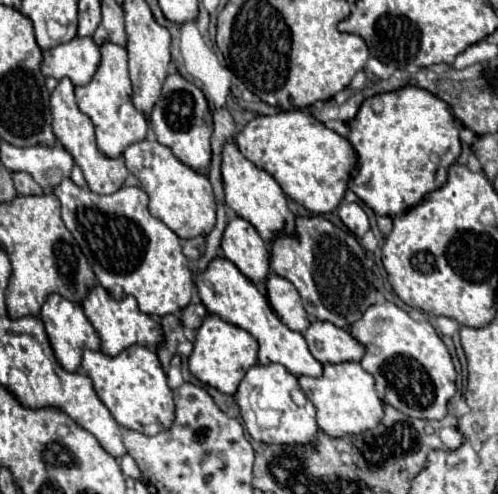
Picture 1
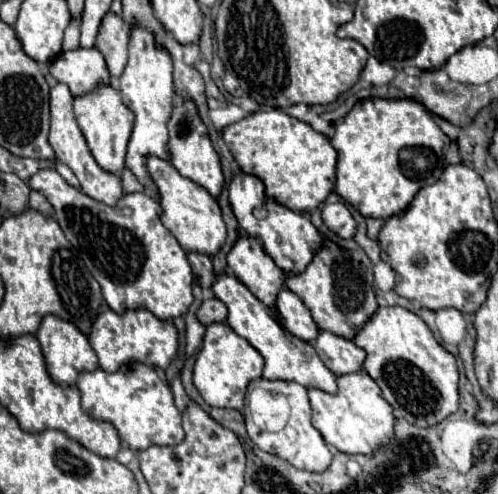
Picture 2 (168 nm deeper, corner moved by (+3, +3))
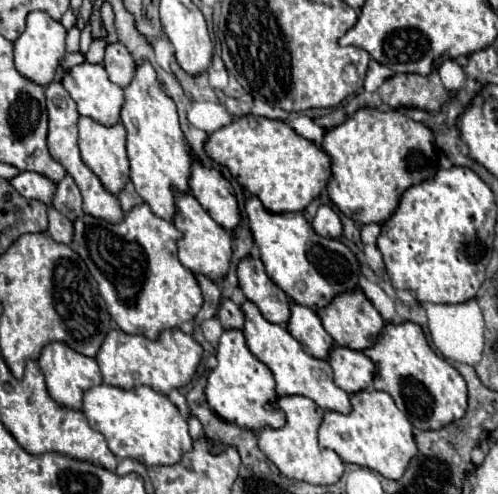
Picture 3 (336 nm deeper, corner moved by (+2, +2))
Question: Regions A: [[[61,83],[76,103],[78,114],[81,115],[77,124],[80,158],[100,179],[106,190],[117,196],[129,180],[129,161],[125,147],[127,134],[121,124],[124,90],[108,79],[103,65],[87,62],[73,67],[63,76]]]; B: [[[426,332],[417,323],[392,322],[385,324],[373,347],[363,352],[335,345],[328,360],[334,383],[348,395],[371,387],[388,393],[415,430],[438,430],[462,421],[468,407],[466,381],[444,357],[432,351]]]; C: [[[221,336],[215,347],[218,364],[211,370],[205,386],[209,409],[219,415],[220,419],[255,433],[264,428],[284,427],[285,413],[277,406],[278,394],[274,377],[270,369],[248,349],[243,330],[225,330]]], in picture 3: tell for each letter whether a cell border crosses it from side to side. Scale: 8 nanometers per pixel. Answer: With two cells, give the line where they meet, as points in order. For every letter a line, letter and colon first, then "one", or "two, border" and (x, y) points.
A: two, border (81, 116), (88, 116), (106, 126), (113, 125), (118, 121), (120, 122)
B: two, border (363, 351), (375, 366), (373, 379), (370, 384), (372, 386)
C: one

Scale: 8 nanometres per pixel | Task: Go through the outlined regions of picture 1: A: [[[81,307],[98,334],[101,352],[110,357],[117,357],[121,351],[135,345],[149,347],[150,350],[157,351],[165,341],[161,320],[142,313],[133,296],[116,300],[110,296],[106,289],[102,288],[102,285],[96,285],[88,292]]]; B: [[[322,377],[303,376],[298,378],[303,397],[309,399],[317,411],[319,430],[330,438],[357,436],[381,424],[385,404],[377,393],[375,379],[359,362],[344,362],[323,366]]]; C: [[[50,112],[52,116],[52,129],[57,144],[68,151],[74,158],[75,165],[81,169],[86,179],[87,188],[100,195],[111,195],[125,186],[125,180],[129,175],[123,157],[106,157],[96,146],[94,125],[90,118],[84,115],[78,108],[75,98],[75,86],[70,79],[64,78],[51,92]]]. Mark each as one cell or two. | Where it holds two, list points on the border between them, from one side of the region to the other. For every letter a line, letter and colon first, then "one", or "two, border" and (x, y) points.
A: one
B: one
C: one

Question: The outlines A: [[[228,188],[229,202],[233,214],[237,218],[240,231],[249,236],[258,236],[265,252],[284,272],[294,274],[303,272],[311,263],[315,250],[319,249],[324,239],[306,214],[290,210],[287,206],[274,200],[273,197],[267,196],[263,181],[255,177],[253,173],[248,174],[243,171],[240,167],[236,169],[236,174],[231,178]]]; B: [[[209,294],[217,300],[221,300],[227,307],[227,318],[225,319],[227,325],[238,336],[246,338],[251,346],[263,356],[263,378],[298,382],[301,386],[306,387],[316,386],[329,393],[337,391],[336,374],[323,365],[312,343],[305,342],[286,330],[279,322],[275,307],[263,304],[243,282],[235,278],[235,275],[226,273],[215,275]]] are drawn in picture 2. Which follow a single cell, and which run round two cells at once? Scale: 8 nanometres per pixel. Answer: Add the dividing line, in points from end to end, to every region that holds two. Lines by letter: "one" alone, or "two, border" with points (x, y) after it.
A: one
B: one

